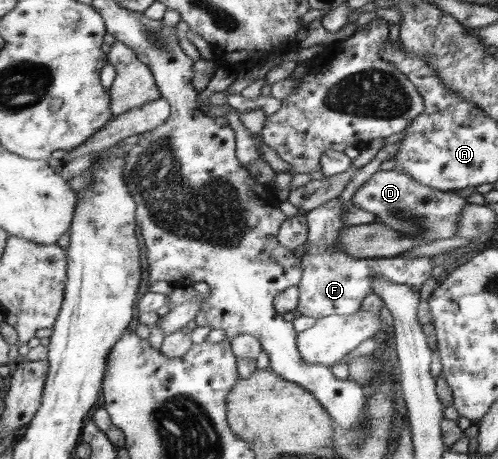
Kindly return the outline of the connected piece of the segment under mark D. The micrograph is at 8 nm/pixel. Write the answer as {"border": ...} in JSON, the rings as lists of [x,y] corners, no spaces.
{"border":[[[379,169],[353,194],[352,204],[374,214],[379,223],[397,229],[405,236],[414,236],[420,245],[456,236],[460,214],[469,200],[455,191],[440,191],[421,184],[406,170]]]}

